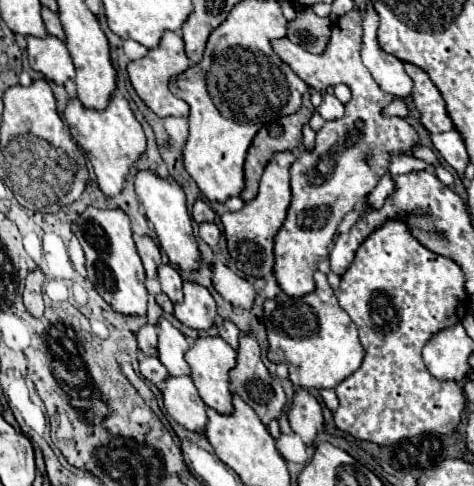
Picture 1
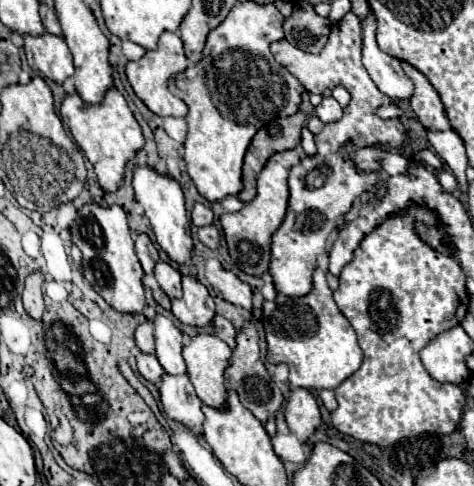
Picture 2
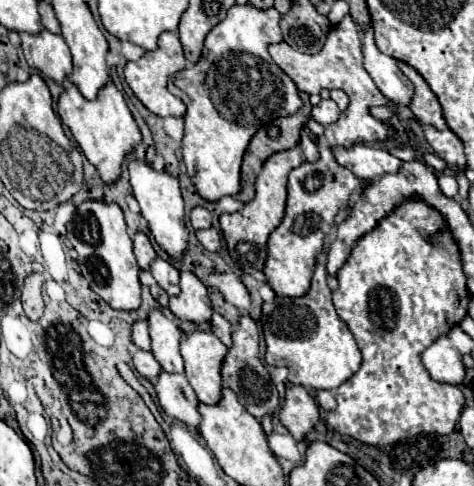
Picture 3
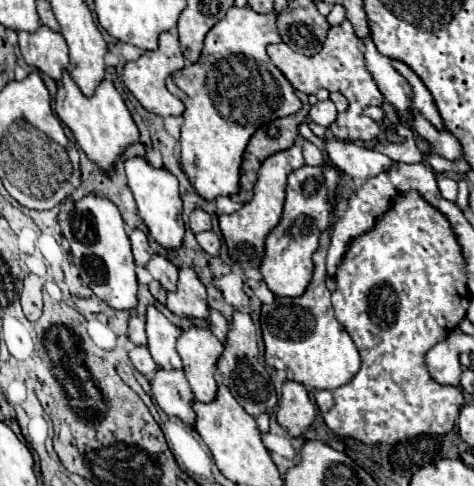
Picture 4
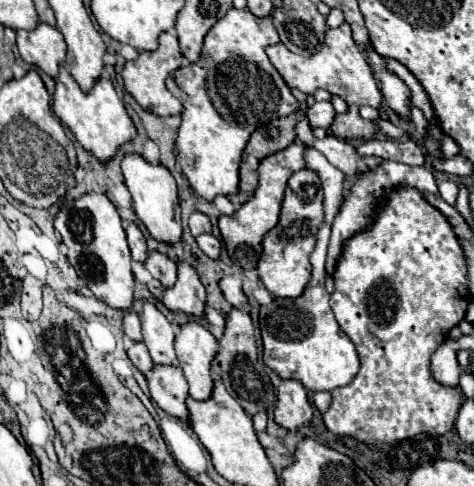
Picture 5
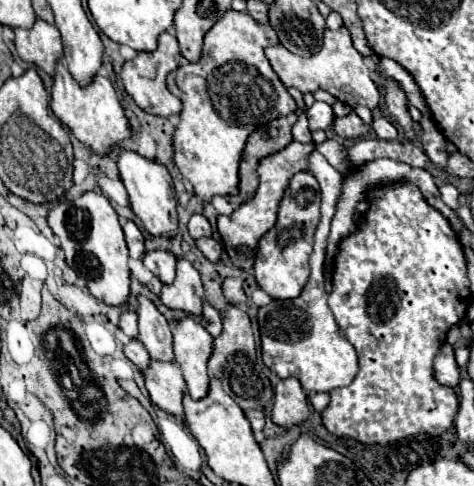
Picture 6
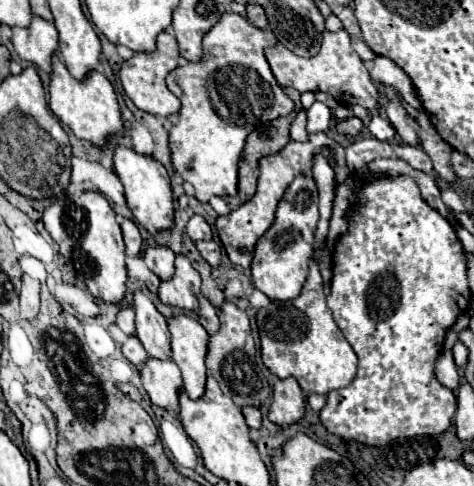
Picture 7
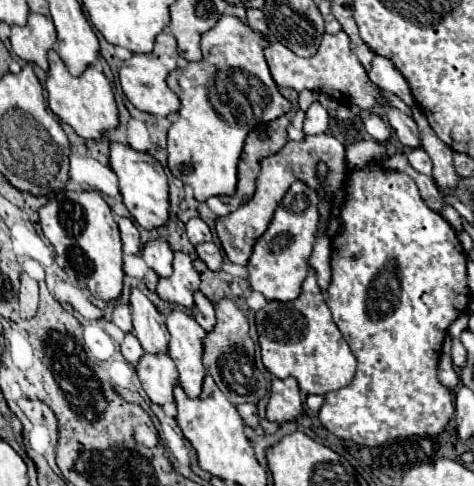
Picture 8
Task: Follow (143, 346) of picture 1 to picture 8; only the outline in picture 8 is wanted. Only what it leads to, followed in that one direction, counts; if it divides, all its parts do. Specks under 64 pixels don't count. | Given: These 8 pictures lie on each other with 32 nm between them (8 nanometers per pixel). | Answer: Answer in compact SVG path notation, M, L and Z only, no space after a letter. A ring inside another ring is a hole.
M118 304L114 310L112 310L112 322L124 330L124 332L130 332L132 330L132 316L130 316L130 308L126 304Z

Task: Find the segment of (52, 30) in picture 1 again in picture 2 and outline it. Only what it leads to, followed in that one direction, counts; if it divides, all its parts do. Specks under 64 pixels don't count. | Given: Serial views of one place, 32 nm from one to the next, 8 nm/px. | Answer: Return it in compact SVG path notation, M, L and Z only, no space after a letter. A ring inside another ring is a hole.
M40 4L40 16L42 16L42 24L44 24L44 28L46 28L48 32L52 32L52 34L56 34L56 36L62 36L60 22L56 20L56 14L54 14L54 10L52 10L50 6Z

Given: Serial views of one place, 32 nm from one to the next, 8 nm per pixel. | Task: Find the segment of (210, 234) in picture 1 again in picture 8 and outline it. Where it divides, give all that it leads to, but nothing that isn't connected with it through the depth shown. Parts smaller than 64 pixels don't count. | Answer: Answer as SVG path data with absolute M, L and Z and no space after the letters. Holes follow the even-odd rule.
M212 242L198 244L198 246L196 246L196 254L198 254L198 258L200 258L200 260L210 268L210 270L220 270L222 264L224 264L218 246L212 244Z

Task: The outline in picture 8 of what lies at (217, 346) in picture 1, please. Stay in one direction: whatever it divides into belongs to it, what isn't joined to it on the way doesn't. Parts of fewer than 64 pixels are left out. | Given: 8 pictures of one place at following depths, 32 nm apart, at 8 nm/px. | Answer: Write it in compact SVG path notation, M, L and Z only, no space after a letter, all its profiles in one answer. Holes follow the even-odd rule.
M172 310L166 314L166 328L170 332L168 356L176 362L178 368L178 384L184 388L188 398L200 396L204 366L202 366L202 338L204 328L196 324L196 320L182 312Z

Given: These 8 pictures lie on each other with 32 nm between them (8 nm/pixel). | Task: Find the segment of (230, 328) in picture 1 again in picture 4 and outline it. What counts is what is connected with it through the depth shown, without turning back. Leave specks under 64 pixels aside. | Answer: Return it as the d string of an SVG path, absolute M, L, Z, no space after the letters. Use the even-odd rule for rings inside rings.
M210 310L210 316L206 320L210 332L218 338L218 340L224 340L226 332L228 332L228 320L218 312L218 310Z

